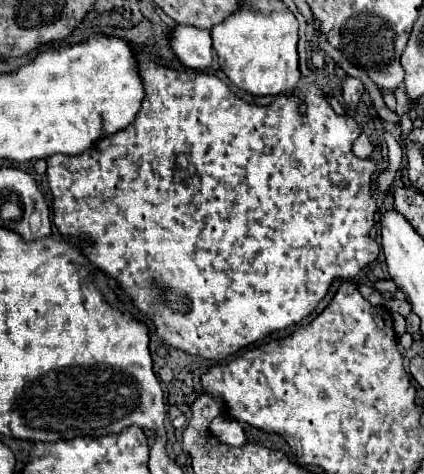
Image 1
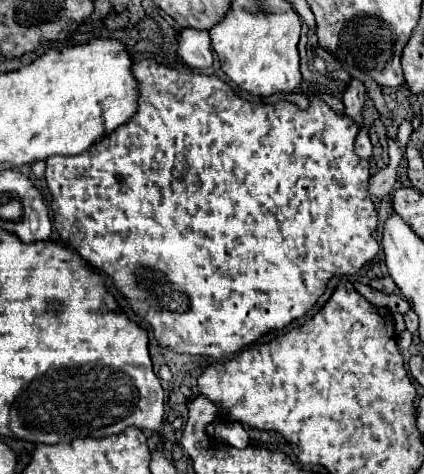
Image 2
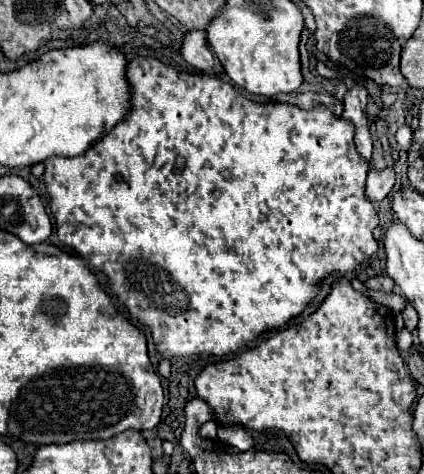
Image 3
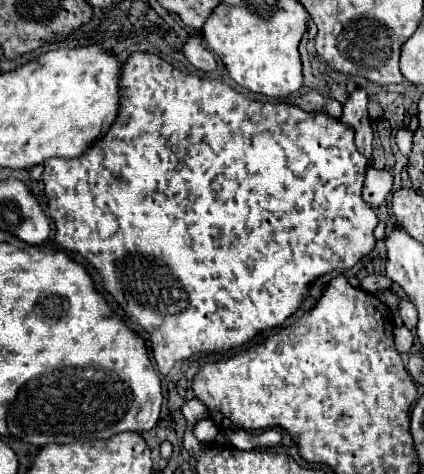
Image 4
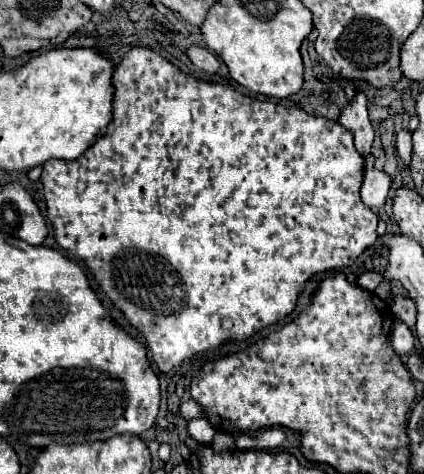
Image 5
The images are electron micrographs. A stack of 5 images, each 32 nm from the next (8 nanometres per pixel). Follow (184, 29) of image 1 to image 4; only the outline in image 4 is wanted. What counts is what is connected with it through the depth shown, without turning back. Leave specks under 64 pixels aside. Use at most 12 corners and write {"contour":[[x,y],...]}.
{"contour":[[192,38],[186,58],[202,72],[216,70],[214,54]]}

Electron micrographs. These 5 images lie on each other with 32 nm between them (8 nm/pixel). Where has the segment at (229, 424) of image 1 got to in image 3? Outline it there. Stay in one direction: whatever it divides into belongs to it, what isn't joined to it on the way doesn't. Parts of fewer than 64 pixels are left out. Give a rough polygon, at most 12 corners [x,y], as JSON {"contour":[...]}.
{"contour":[[218,428],[218,438],[240,450],[256,441],[244,428]]}

